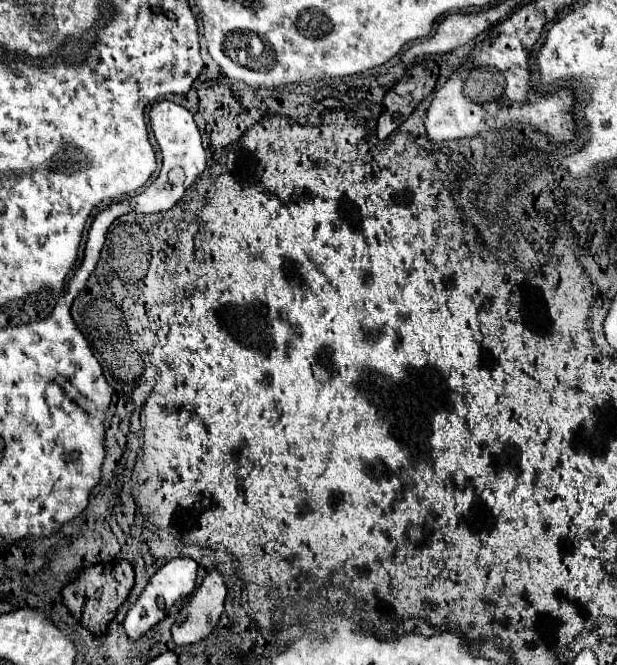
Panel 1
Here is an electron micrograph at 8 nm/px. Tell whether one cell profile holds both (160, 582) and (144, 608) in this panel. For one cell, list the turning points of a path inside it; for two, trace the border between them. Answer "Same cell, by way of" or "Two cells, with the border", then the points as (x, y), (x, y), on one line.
Same cell, by way of (148, 595)

